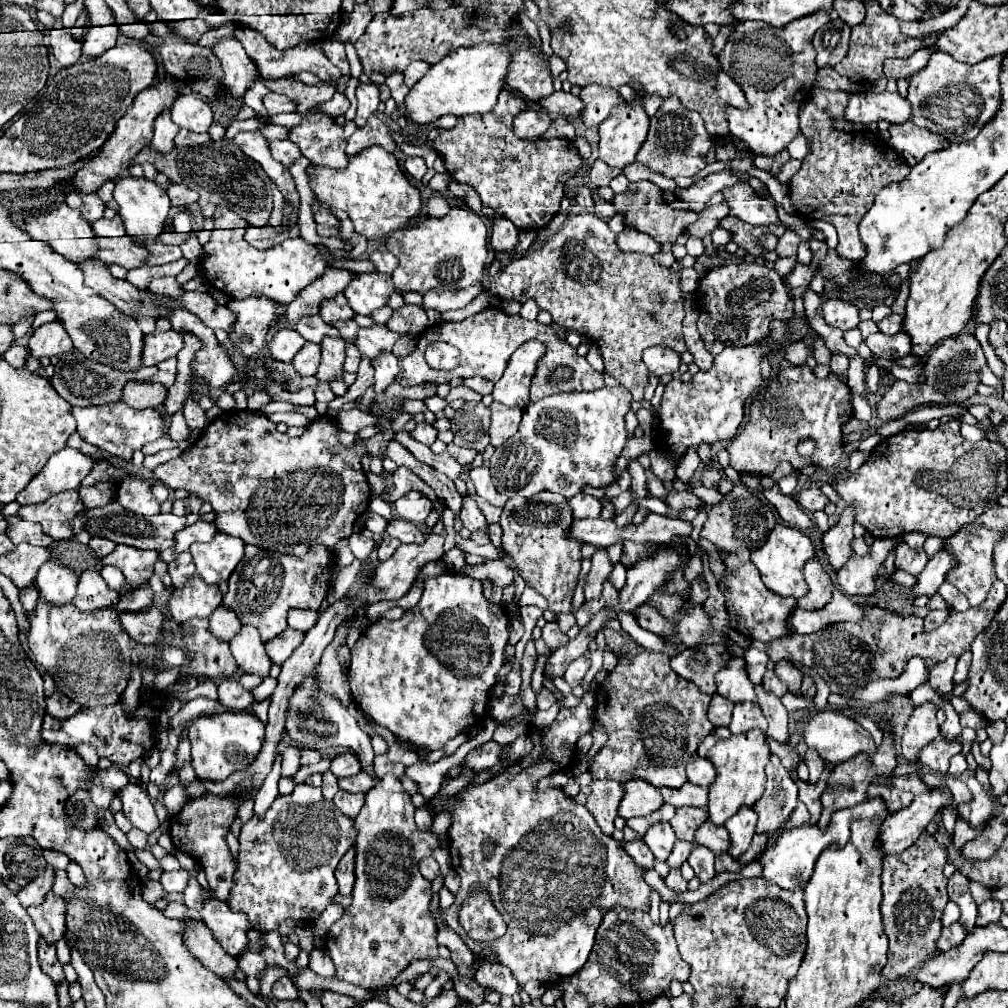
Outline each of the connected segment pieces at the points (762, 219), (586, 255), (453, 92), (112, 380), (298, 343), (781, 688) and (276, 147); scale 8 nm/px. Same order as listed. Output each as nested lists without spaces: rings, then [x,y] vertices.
[[[737,182],[735,186],[723,188],[721,192],[729,206],[729,216],[735,216],[751,226],[769,226],[777,220],[773,202],[757,194],[749,184]]]
[[[595,214],[571,216],[565,226],[545,244],[527,250],[525,256],[505,262],[501,274],[497,276],[495,290],[501,300],[515,300],[521,304],[525,300],[535,300],[537,306],[549,312],[553,322],[563,326],[567,332],[575,330],[583,336],[591,336],[591,340],[601,348],[605,366],[613,366],[613,378],[623,384],[637,402],[643,400],[643,390],[647,386],[647,368],[641,360],[643,350],[655,344],[669,344],[677,352],[687,350],[681,334],[681,320],[685,310],[679,272],[659,266],[653,256],[621,252],[607,222]]]
[[[479,44],[471,48],[457,48],[441,62],[433,64],[429,72],[409,90],[405,98],[407,118],[415,124],[433,124],[445,114],[467,116],[491,112],[497,104],[497,96],[503,90],[503,78],[511,54],[505,46]]]
[[[69,350],[63,356],[57,358],[55,364],[55,374],[51,378],[53,388],[57,390],[57,394],[67,400],[71,406],[99,406],[99,404],[111,404],[115,400],[119,400],[119,394],[123,392],[123,386],[131,380],[147,380],[155,374],[155,368],[139,368],[135,372],[123,372],[123,370],[115,370],[111,366],[105,366],[101,362],[95,362],[91,358],[85,358],[83,354],[79,354],[79,350]]]
[[[277,330],[273,338],[267,342],[267,348],[269,348],[271,358],[281,360],[281,362],[291,362],[303,344],[305,344],[305,338],[299,332]]]
[[[767,670],[765,672],[765,678],[763,678],[763,688],[765,690],[769,690],[769,692],[773,692],[775,696],[785,696],[787,694],[787,686],[775,676],[775,672],[773,670]]]
[[[273,140],[271,142],[271,154],[275,160],[279,160],[285,168],[289,168],[289,164],[293,160],[297,160],[301,154],[299,154],[299,148],[289,142],[289,140]]]

